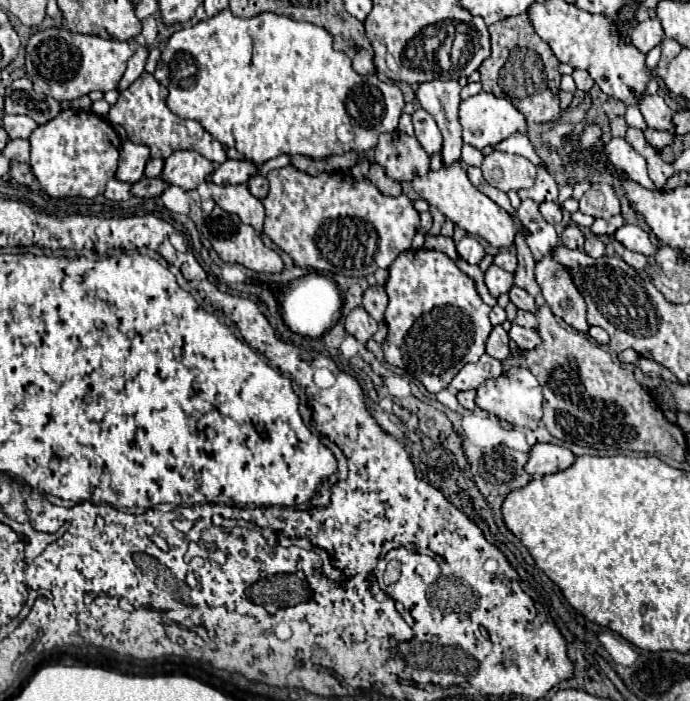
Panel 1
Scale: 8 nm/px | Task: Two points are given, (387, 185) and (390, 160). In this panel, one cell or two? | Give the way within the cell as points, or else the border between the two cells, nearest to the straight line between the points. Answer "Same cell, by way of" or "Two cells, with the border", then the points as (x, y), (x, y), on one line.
Two cells, with the border (376, 163), (380, 164), (385, 169), (385, 172), (387, 173), (387, 176), (389, 176), (389, 178), (393, 178), (393, 180), (398, 180), (402, 183)

